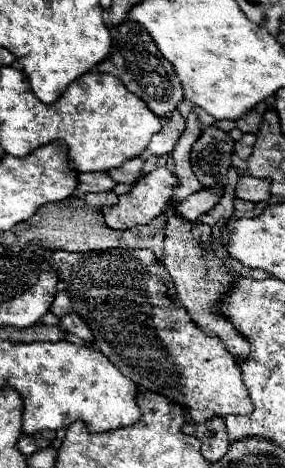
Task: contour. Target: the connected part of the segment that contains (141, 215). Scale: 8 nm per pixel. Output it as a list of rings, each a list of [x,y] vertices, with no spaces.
[[[157,167],[141,177],[127,195],[121,195],[117,205],[103,209],[105,223],[111,229],[129,229],[153,221],[163,213],[177,183],[179,179],[169,169]]]

